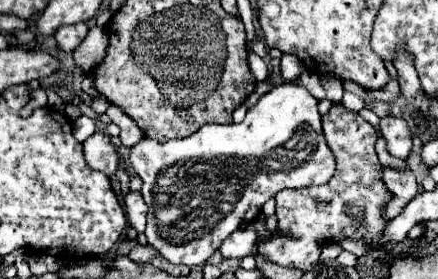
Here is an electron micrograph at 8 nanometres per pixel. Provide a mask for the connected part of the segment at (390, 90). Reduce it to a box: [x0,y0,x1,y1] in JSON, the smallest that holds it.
[368,79,400,101]

